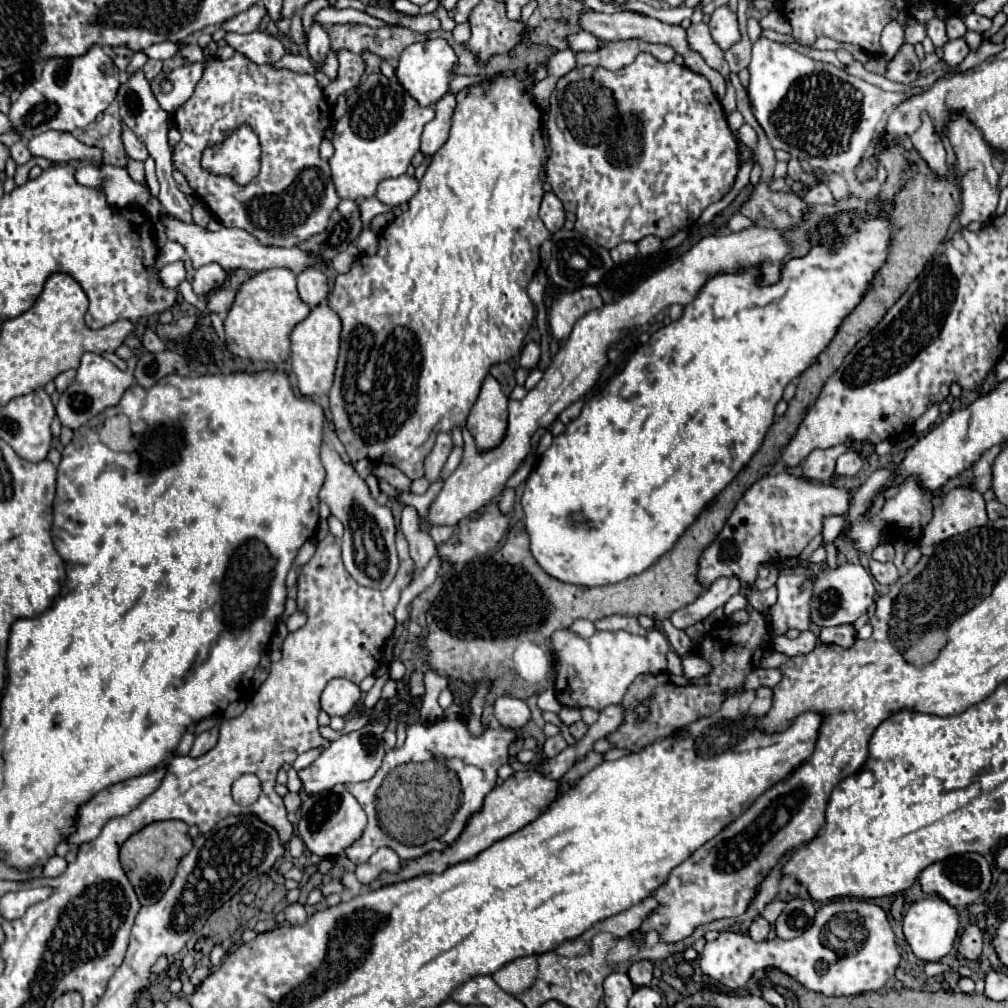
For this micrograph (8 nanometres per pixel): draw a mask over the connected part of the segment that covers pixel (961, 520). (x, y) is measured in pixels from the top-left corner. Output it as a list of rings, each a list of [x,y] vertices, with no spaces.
[[[949,487],[935,507],[931,523],[923,529],[919,545],[937,545],[953,535],[965,533],[987,523],[985,499],[971,487]]]

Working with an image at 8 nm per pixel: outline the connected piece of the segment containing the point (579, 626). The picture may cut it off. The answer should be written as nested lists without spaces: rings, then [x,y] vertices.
[[[577,619],[577,621],[571,625],[571,629],[573,629],[577,635],[581,635],[581,637],[591,637],[591,635],[595,633],[593,623],[587,621],[587,619]]]

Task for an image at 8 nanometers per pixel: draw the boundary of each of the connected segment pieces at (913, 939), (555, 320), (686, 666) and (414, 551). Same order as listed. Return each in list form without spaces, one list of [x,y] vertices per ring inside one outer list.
[[[929,897],[913,903],[903,919],[905,939],[915,957],[921,961],[939,961],[941,957],[945,957],[955,945],[957,931],[959,931],[959,909],[953,909],[947,901],[939,897]]]
[[[595,287],[577,289],[573,293],[557,295],[549,312],[549,325],[555,339],[567,339],[579,317],[591,309],[601,309],[603,299]]]
[[[683,655],[683,671],[687,679],[699,679],[705,677],[711,671],[711,665],[701,659],[701,657],[693,657],[693,655]]]
[[[409,505],[403,507],[401,531],[409,541],[409,553],[411,553],[411,559],[415,561],[415,569],[421,571],[429,563],[429,559],[435,555],[435,543],[427,533],[427,529],[423,527],[415,507],[409,507]]]

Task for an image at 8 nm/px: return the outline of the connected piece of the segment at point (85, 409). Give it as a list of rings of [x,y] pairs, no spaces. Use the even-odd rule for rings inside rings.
[[[85,353],[81,357],[81,365],[77,369],[77,375],[73,379],[73,383],[67,387],[65,393],[61,393],[59,405],[57,405],[57,417],[61,419],[61,423],[65,427],[77,429],[81,425],[85,425],[89,419],[93,419],[95,415],[99,415],[103,409],[113,407],[121,401],[123,393],[135,383],[133,371],[119,371],[113,363],[109,363],[107,359],[103,359],[101,355],[95,353]]]

